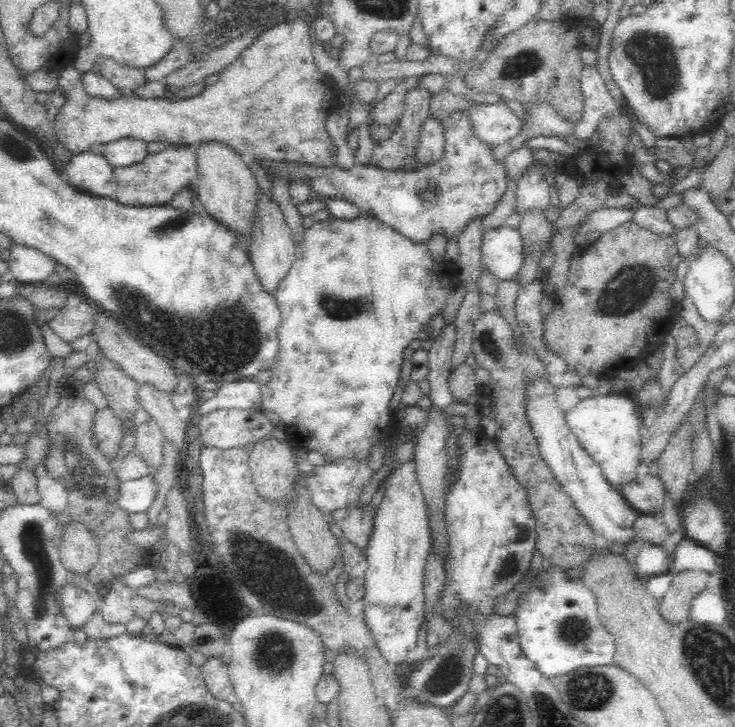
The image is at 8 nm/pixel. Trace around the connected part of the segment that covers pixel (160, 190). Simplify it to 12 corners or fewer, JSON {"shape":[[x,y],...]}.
{"shape":[[193,145],[114,167],[115,200],[164,205],[194,181]]}

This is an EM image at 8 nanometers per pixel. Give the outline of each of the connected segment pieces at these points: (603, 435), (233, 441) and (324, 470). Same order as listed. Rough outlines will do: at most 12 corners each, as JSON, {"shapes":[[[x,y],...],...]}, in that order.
{"shapes":[[[582,397],[566,418],[608,483],[638,466],[641,420],[630,398]],[[216,408],[197,421],[199,444],[244,447],[278,426],[264,413]],[[327,463],[308,477],[323,513],[358,503],[374,473]]]}

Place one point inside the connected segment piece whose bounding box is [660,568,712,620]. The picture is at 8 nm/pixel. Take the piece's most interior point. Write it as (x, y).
(675, 604)

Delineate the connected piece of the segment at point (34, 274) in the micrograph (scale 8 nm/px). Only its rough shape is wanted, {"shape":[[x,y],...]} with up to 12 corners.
{"shape":[[13,243],[8,278],[45,283],[55,270],[36,248]]}

